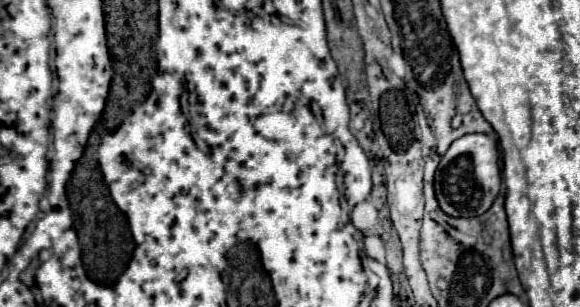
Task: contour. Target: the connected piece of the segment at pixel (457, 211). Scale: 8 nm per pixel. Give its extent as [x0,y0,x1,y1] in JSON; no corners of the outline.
[435,134,501,218]

